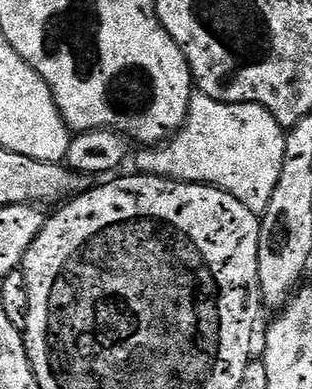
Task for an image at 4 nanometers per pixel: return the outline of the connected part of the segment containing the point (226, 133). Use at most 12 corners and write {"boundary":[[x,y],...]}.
{"boundary":[[194,94],[136,171],[210,184],[247,210],[279,186],[286,129]]}

